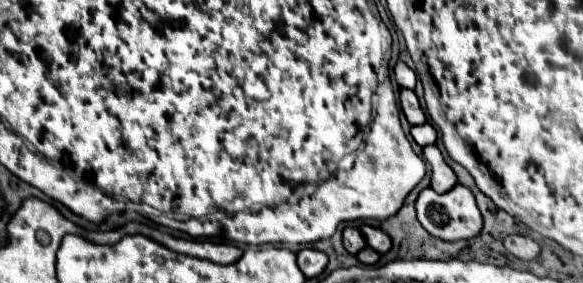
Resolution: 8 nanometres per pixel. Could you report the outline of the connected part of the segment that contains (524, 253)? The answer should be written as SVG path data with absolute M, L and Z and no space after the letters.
M509 235L505 239L505 247L511 255L519 259L537 259L541 253L541 245L531 237L523 237L523 235Z

